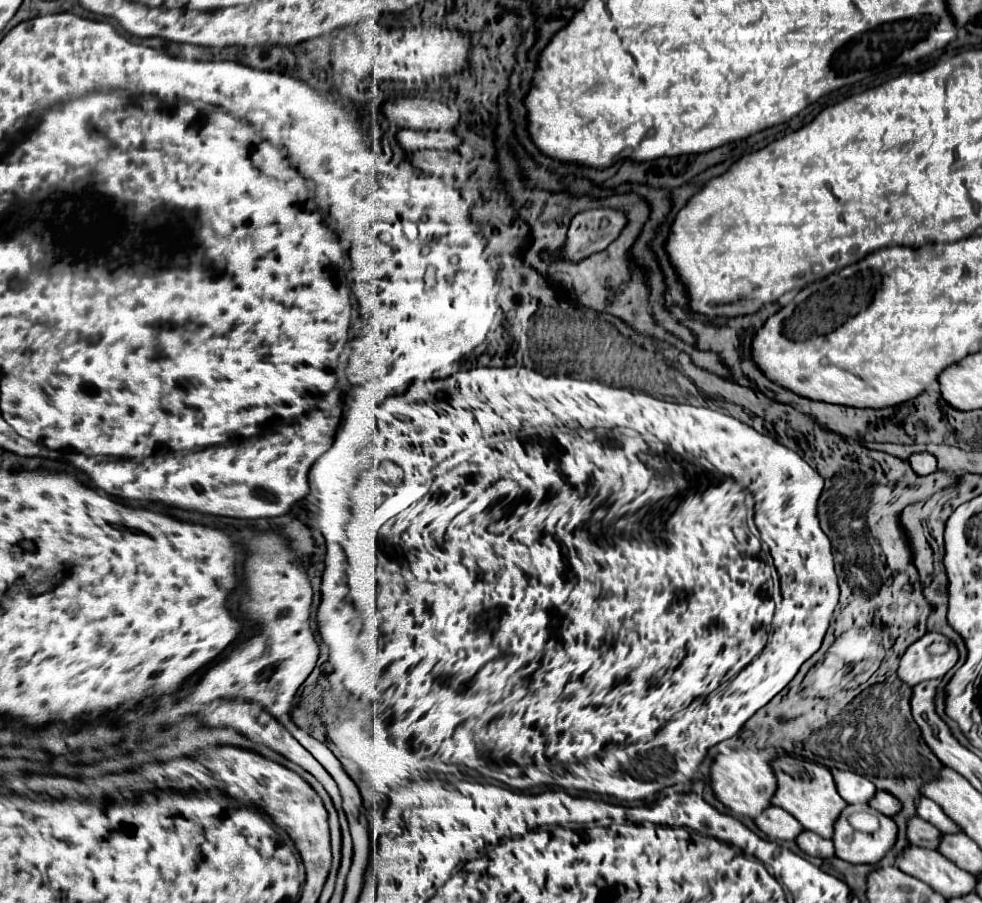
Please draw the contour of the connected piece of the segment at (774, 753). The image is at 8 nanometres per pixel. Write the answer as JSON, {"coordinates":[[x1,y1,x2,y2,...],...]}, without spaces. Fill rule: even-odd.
{"coordinates":[[736,748,730,752,718,754,712,764,712,770,710,770,712,788,714,788,716,798,720,802,724,802,732,810,732,814,736,814,736,816,754,818,756,814,764,812,768,806,772,806,772,794,776,794,776,776,774,776,772,762,782,756,800,758,800,760,804,758,804,756,792,754,782,748,764,748,764,750],[760,788,764,788,764,792,760,792]]}

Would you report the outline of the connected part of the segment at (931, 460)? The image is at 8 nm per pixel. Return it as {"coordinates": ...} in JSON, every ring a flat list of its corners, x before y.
{"coordinates":[[916,452,912,454,910,458,910,466,916,474,930,474,936,470,936,456,934,454,928,454,928,452]]}

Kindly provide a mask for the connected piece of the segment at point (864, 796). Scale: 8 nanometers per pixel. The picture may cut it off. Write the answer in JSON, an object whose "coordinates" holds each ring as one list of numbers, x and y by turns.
{"coordinates":[[832,770,832,776,834,776,834,782,836,782,840,796,848,804,856,804,856,802,866,804,876,796,876,786,872,786,872,782,860,774]]}

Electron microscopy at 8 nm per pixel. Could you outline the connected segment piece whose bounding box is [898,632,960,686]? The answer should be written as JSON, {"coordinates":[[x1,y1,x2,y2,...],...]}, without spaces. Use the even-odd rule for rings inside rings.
{"coordinates":[[926,634,922,636,916,644,912,644,906,654,900,658,900,668,898,668,898,676,908,684,908,686,916,686,924,680,930,678,942,678,956,662,958,662,960,654,956,644,950,638,944,638,944,634],[932,642,946,642,948,644,948,652,944,654,930,654,928,646]]}

